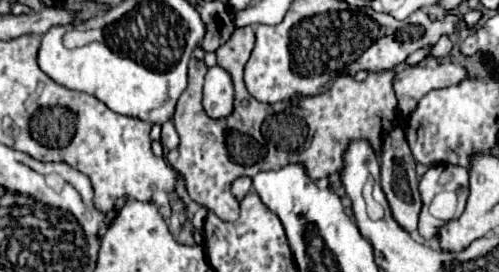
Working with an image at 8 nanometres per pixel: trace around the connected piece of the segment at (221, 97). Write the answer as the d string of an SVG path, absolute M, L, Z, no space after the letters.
M213 66L205 76L203 108L211 118L223 118L233 108L233 82L225 68Z

